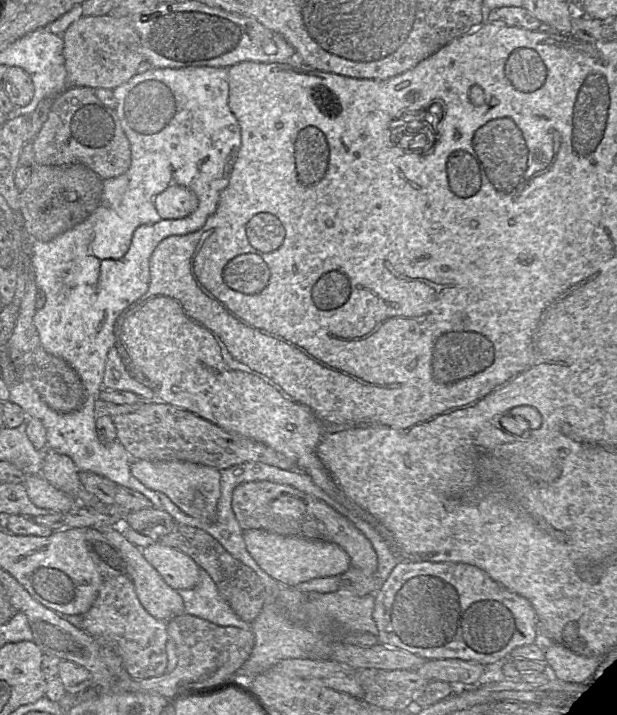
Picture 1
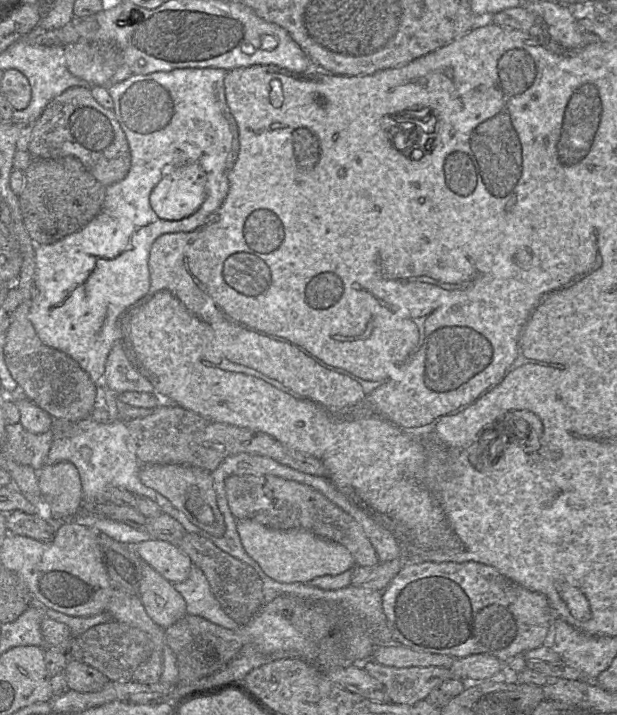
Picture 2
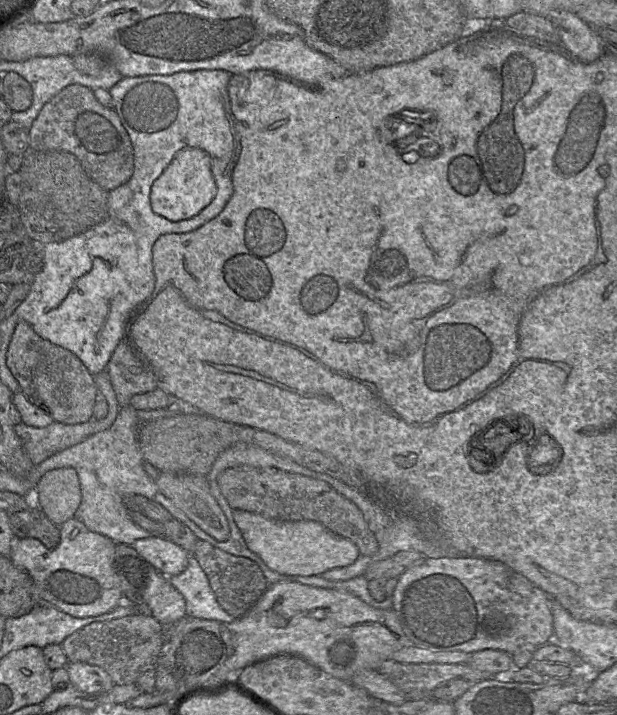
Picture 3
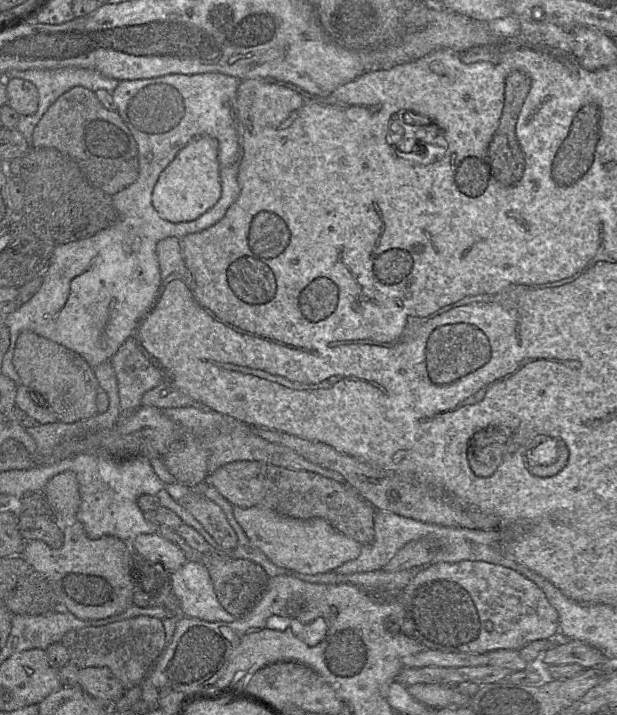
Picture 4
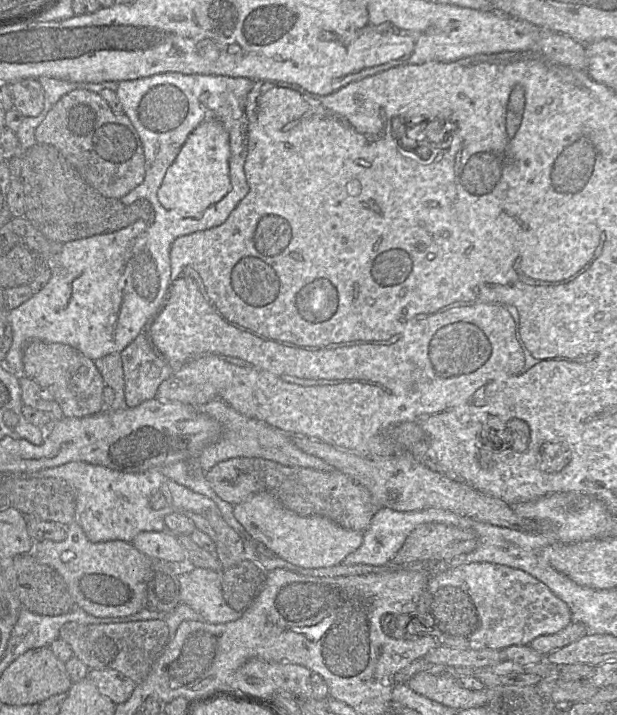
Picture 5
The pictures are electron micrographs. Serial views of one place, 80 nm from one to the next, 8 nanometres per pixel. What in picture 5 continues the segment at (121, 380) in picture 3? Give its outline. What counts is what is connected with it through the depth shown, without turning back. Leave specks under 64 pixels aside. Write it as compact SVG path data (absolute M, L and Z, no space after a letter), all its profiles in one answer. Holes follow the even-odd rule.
M142 331L120 352L124 374L124 407L133 408L156 397L159 385L172 376L172 368L158 357Z

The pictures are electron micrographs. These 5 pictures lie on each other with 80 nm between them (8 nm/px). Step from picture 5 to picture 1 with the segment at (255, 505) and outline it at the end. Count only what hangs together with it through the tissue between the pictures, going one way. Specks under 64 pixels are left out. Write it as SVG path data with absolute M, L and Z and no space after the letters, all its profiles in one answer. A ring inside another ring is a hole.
M265 530L243 532L247 550L259 567L279 583L295 587L316 578L341 576L350 567L348 554L337 544L294 536L282 536Z

